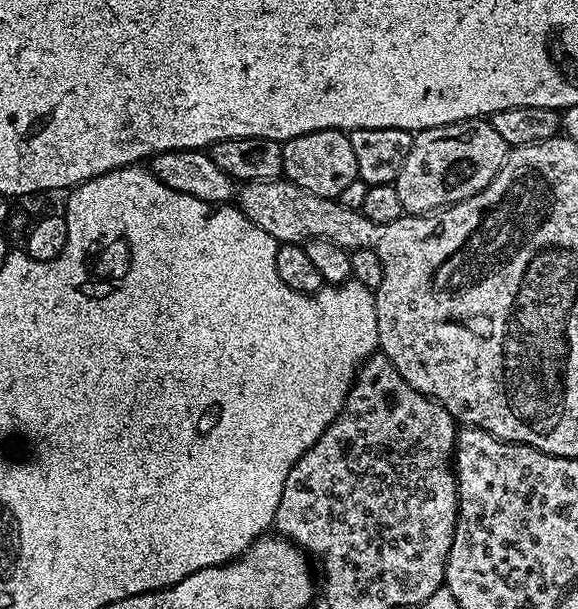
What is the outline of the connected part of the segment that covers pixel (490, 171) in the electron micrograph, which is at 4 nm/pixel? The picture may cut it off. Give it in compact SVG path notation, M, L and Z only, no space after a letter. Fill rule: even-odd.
M485 118L465 119L417 132L412 149L408 149L408 157L404 157L404 165L393 181L403 212L428 215L480 193L500 173L507 154L504 137Z

